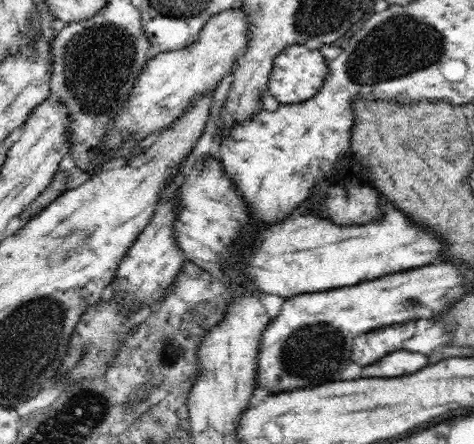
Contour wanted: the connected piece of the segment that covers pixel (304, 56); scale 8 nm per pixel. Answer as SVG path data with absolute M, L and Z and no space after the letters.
M306 45L284 47L276 56L273 69L267 82L268 93L272 94L279 104L294 104L312 98L322 88L328 72L328 61L320 49L310 49Z

